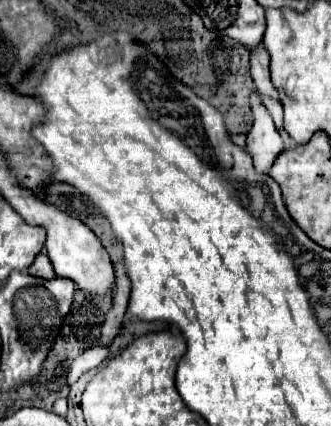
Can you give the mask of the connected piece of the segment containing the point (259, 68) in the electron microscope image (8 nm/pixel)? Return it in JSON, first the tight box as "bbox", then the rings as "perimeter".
{"bbox":[251,47,279,99],"perimeter":[[[259,47],[259,51],[255,51],[255,55],[251,55],[251,77],[253,77],[255,89],[257,89],[263,97],[279,99],[279,91],[275,89],[275,85],[273,85],[273,81],[271,81],[269,55],[267,55],[265,47]]]}

